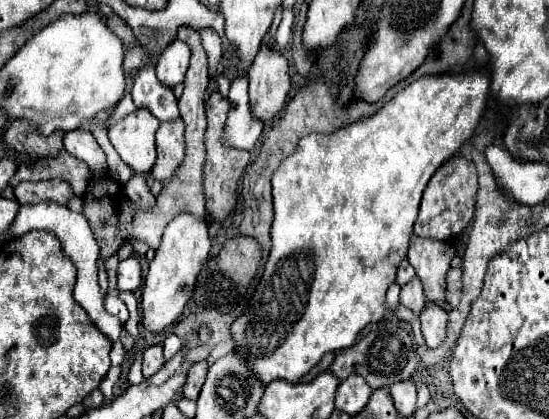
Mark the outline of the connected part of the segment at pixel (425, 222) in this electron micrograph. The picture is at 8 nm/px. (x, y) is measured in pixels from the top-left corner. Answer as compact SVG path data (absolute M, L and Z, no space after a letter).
M463 155L449 159L449 163L437 169L437 173L431 177L423 193L419 217L415 221L415 235L441 241L455 239L473 217L475 195L477 195L477 169L473 161L467 161Z

